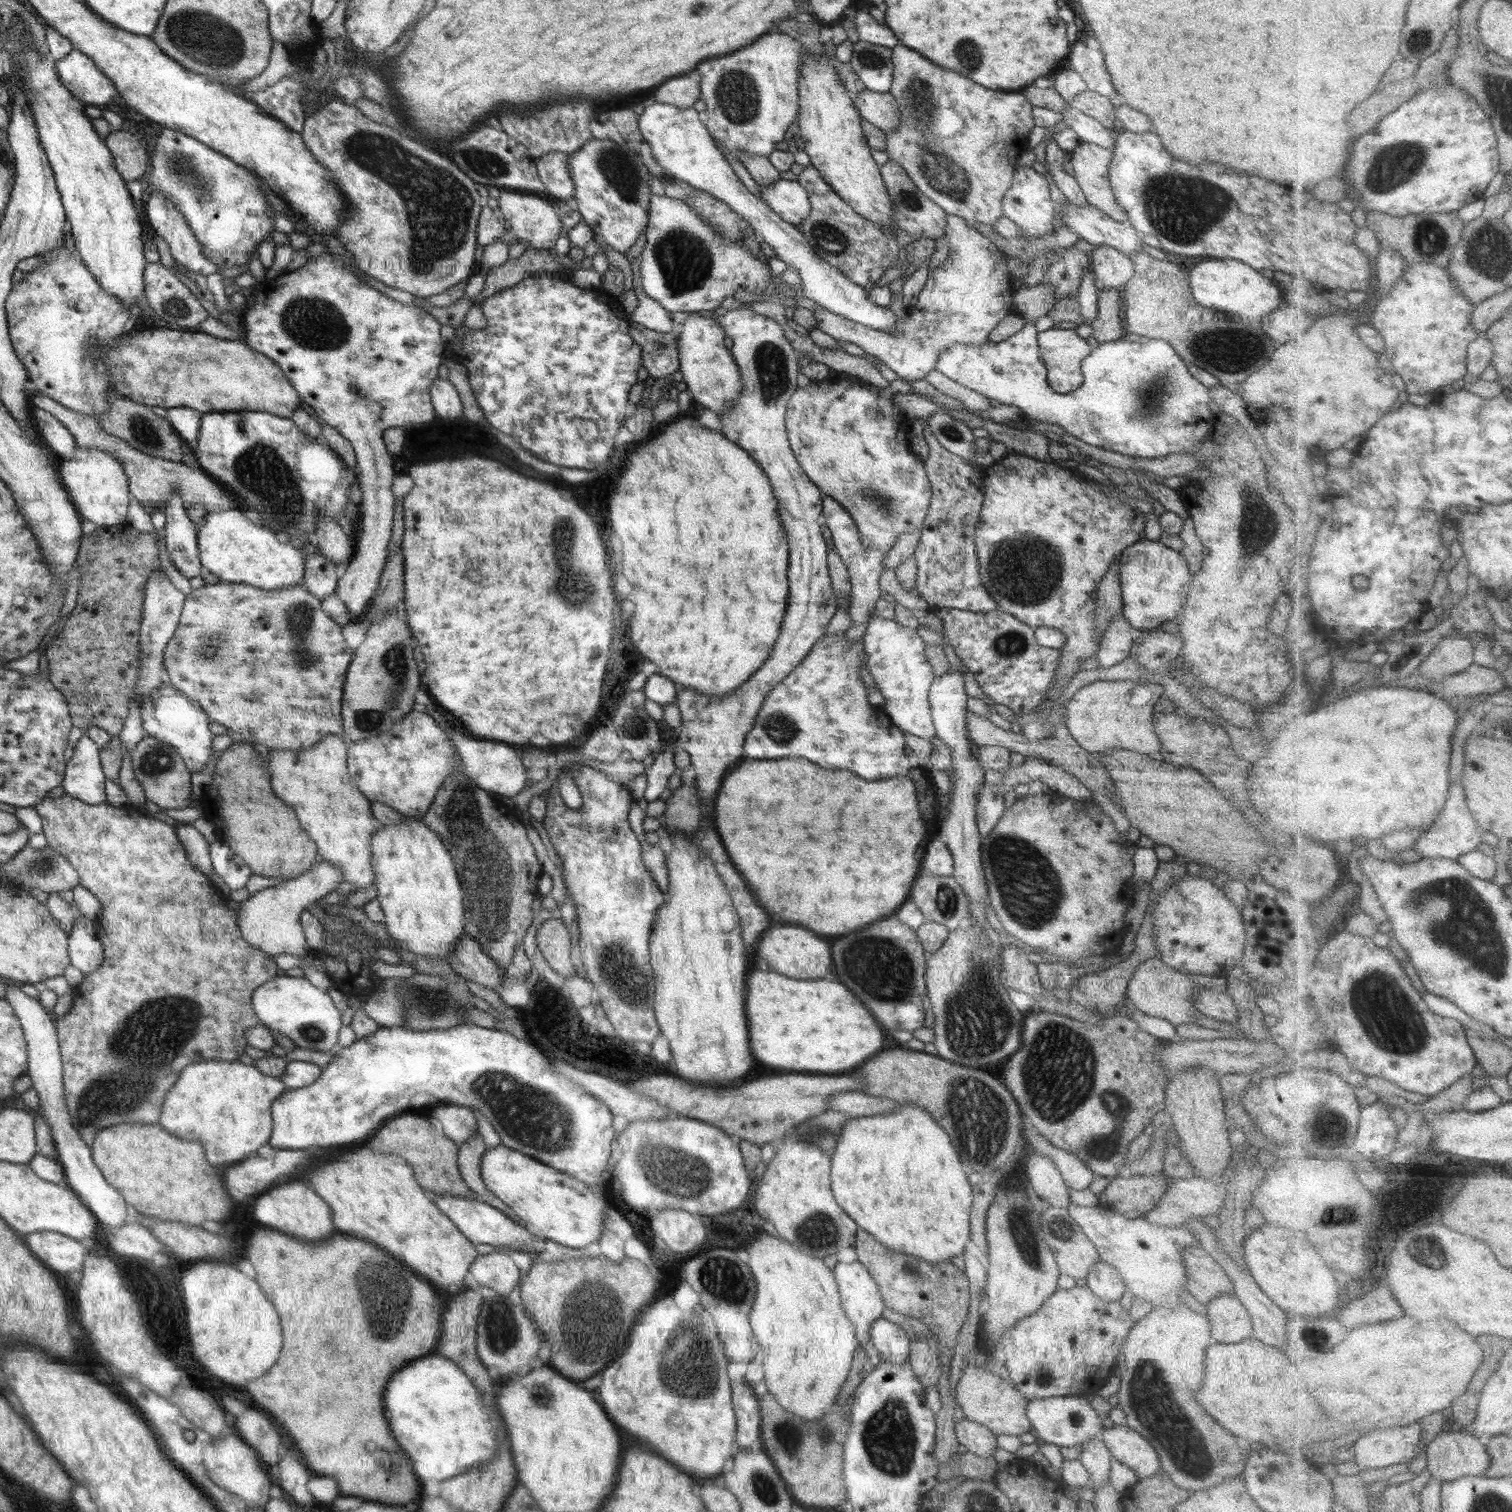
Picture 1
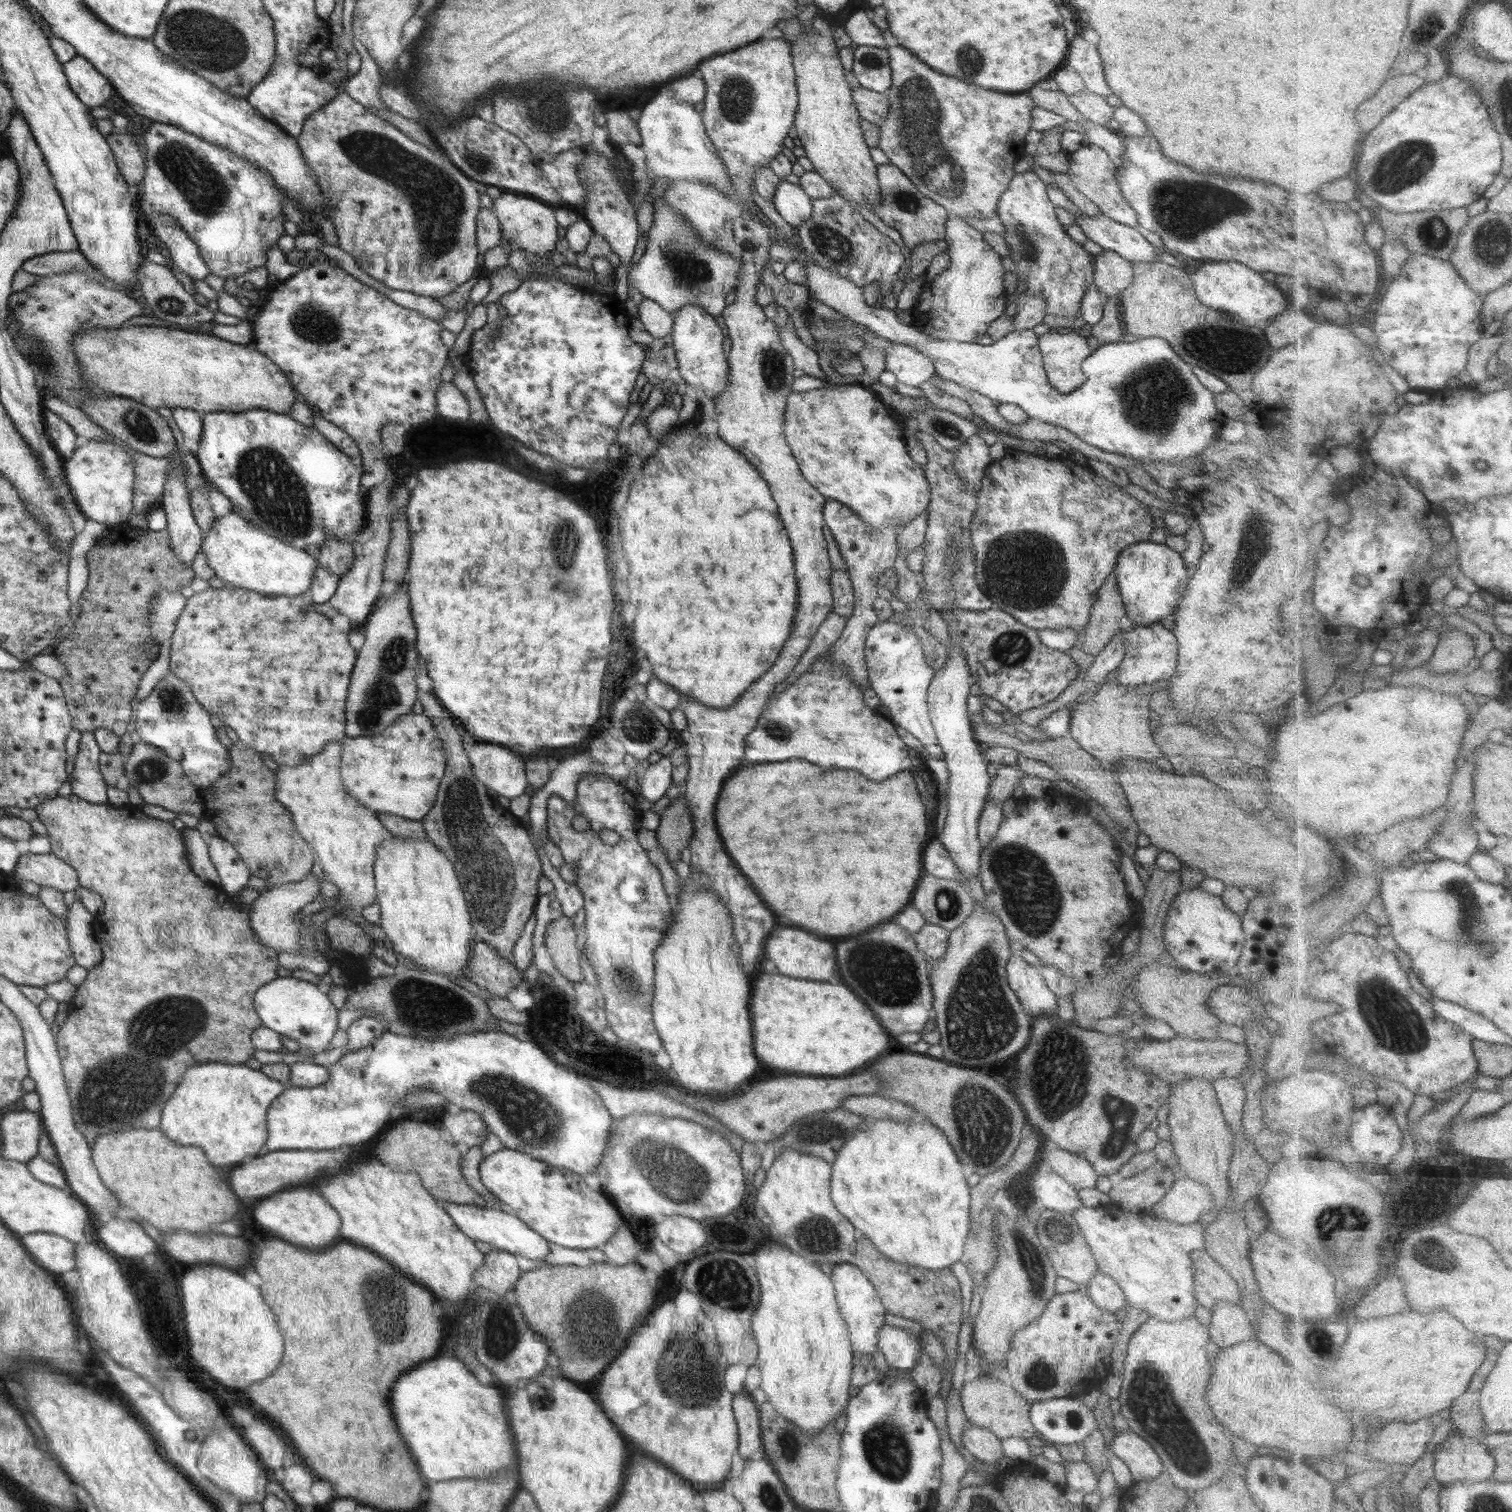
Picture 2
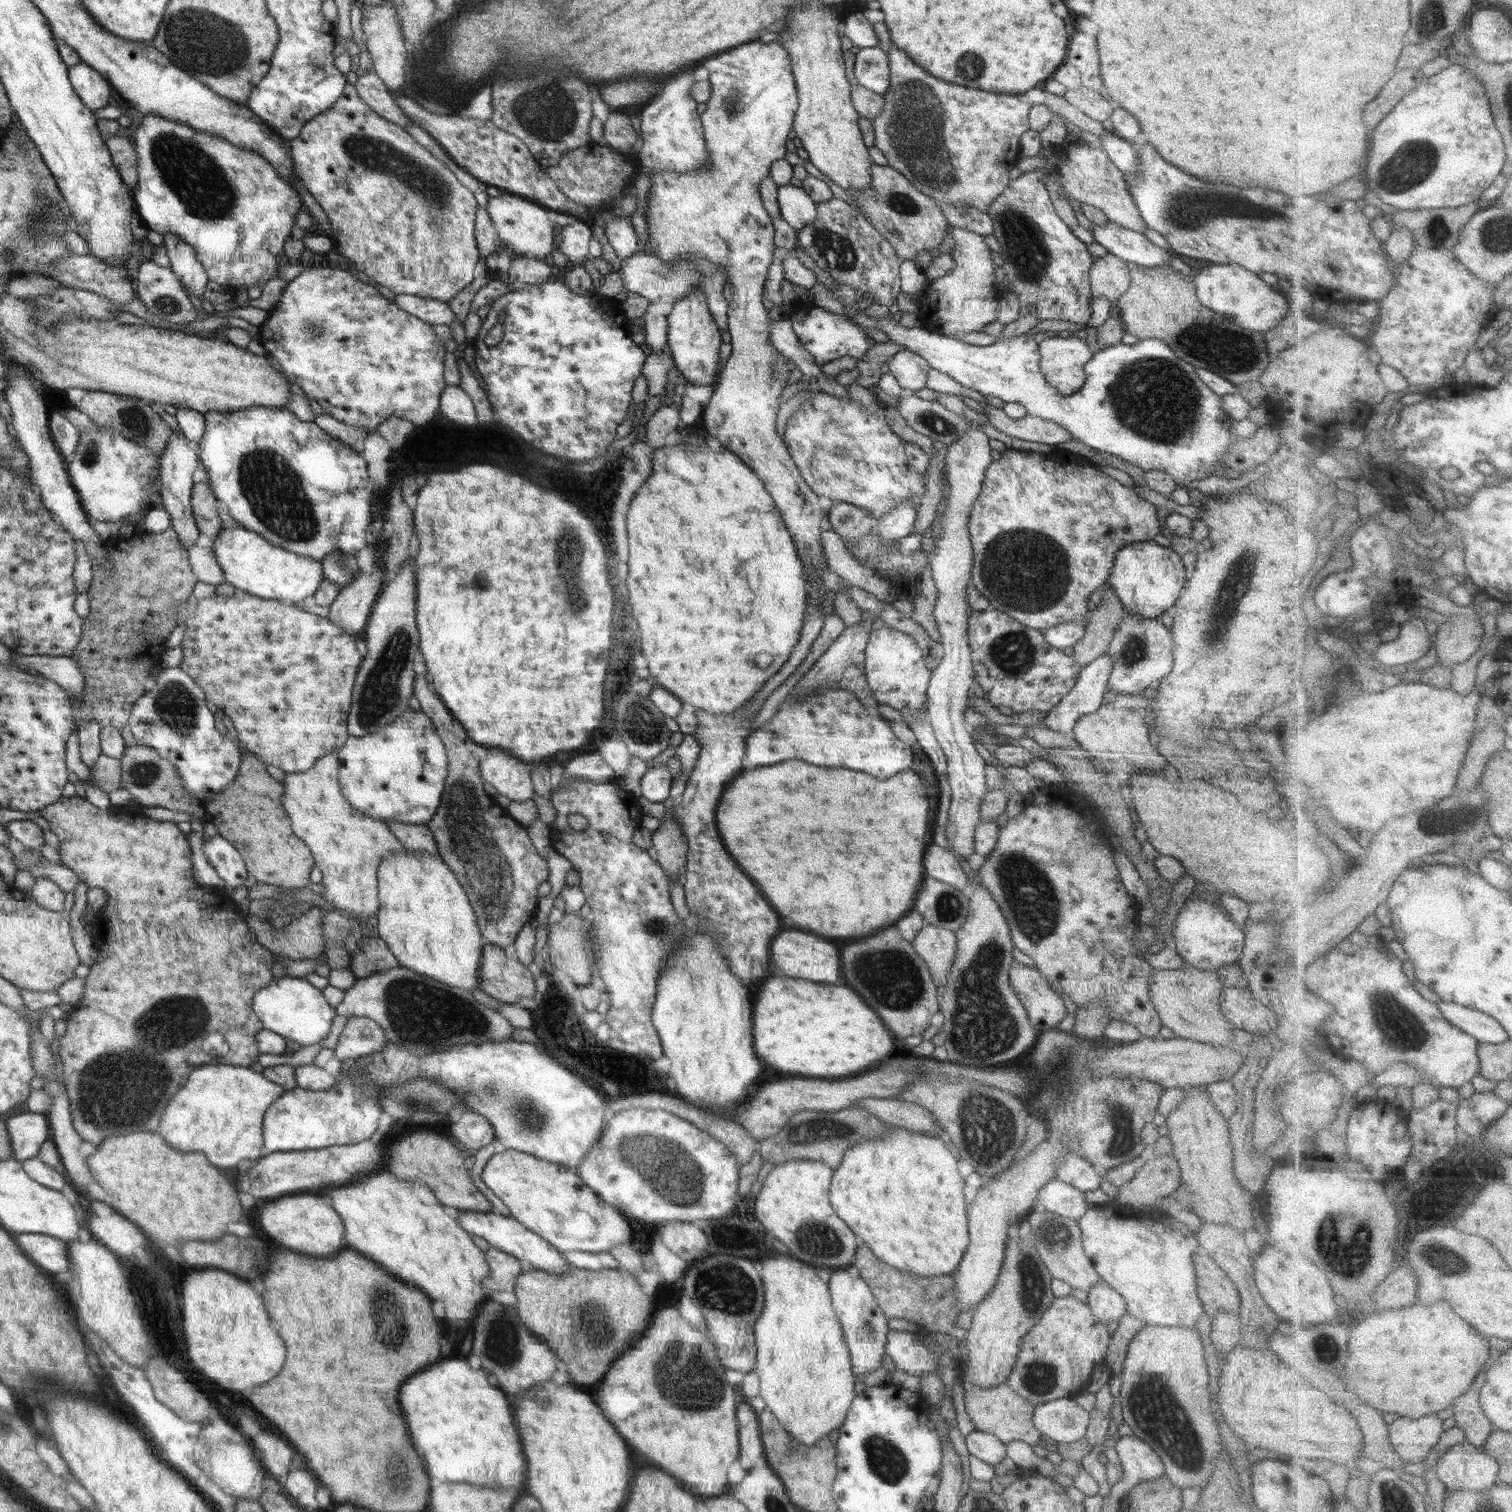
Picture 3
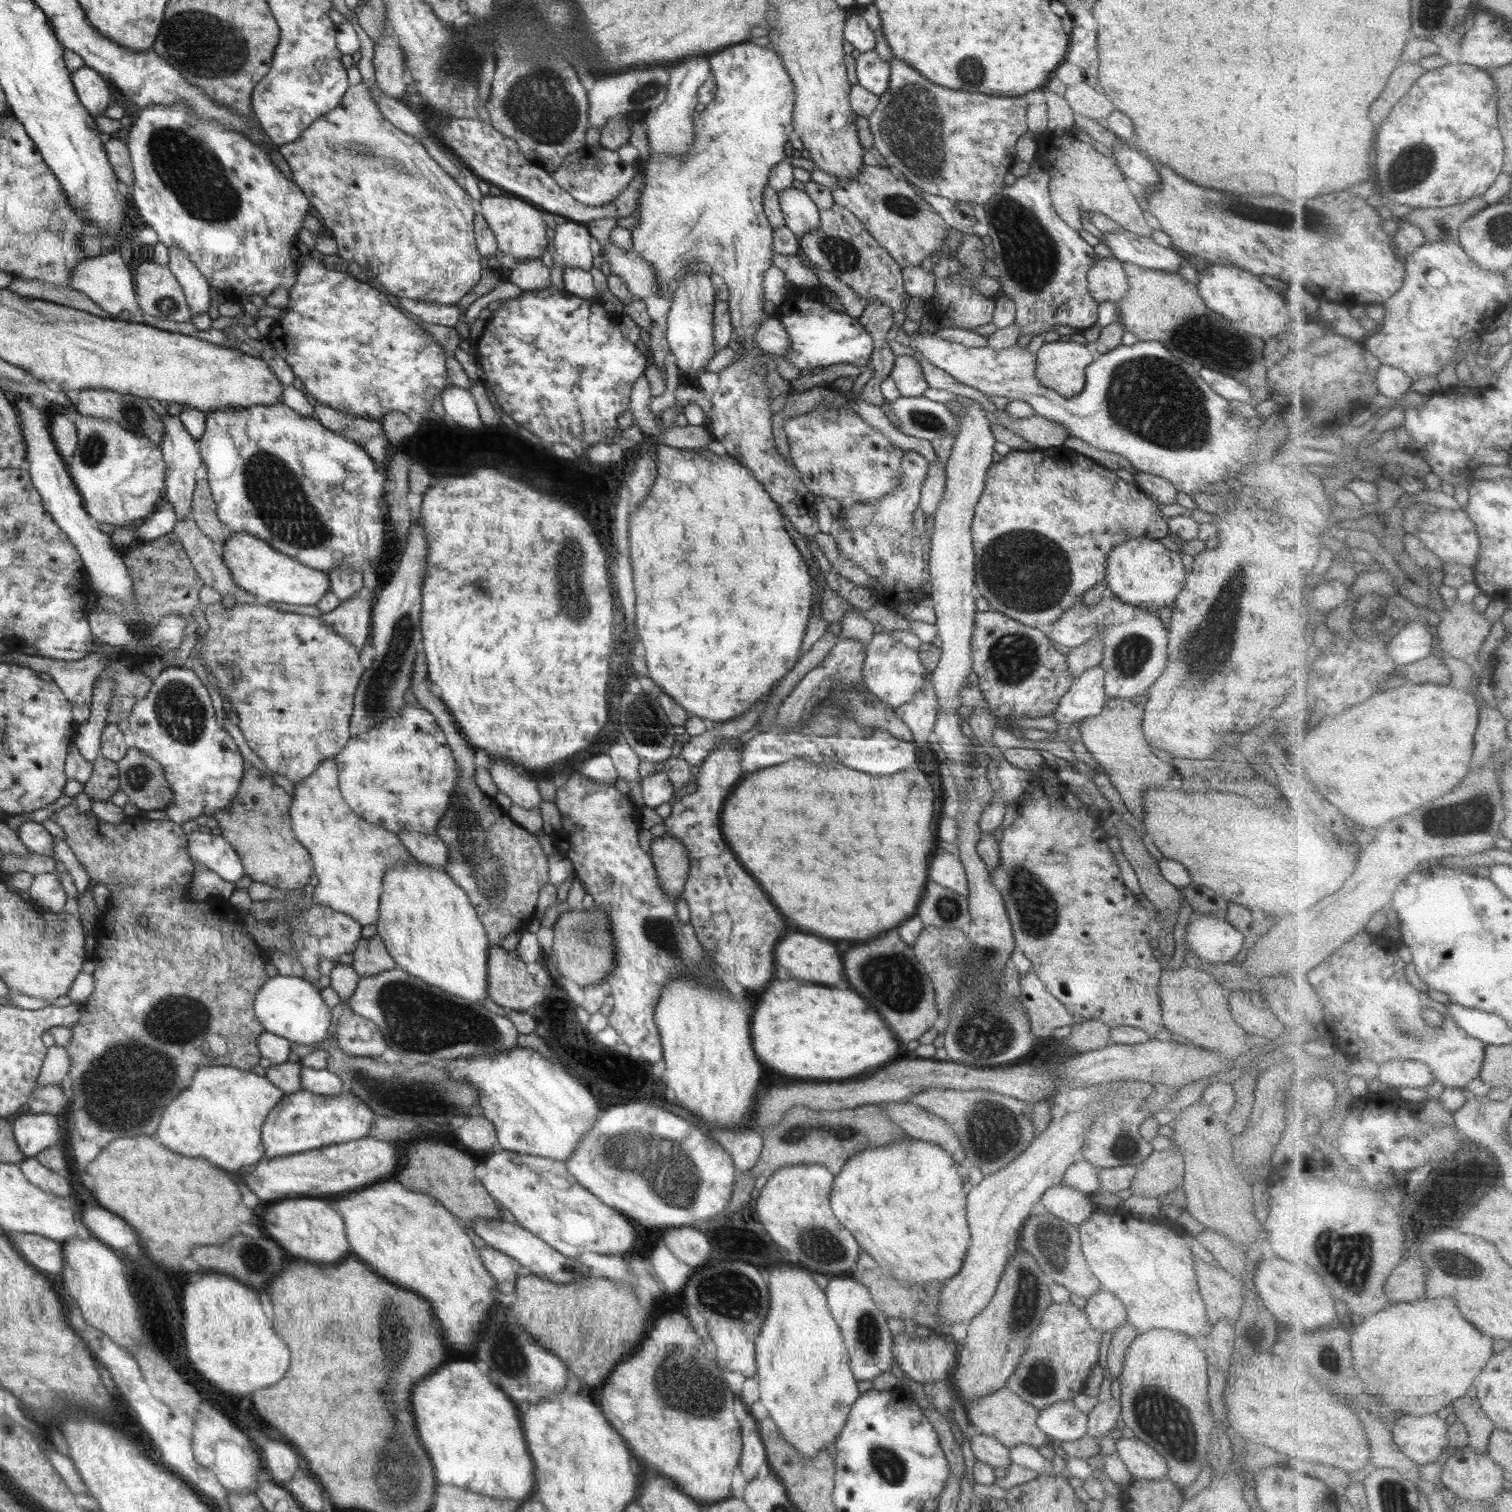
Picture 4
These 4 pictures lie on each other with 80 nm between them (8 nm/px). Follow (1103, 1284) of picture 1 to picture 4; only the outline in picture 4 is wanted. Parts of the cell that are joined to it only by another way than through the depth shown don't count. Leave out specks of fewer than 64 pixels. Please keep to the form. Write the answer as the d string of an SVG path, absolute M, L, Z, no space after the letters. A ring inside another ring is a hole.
M1102 1286L1094 1295L1087 1298L1084 1309L1088 1320L1104 1334L1114 1332L1127 1321L1127 1310L1124 1303Z

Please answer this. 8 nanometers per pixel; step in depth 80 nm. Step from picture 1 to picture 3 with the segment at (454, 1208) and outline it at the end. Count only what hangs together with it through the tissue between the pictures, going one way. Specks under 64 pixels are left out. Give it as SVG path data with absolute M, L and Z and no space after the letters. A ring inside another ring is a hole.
M454 1211L456 1216L458 1216L459 1224L461 1224L462 1228L465 1228L466 1232L484 1238L491 1247L507 1252L518 1260L526 1260L538 1270L543 1270L553 1275L561 1275L571 1271L572 1266L568 1265L560 1255L562 1252L554 1248L554 1245L546 1242L539 1234L526 1228L519 1220L514 1219L512 1216L502 1216L497 1211Z

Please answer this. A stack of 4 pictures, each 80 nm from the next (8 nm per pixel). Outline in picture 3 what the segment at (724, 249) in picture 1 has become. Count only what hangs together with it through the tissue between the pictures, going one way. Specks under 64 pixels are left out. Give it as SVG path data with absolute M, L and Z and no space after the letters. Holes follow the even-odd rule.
M652 252L637 253L628 259L621 259L621 267L618 272L624 276L623 286L630 292L636 292L644 298L650 300L661 300L666 304L675 304L679 300L686 298L695 288L706 295L706 304L711 314L715 318L720 330L727 329L727 310L728 303L724 299L722 291L727 282L727 272L720 266L704 256L688 256L684 260L671 263L666 262Z

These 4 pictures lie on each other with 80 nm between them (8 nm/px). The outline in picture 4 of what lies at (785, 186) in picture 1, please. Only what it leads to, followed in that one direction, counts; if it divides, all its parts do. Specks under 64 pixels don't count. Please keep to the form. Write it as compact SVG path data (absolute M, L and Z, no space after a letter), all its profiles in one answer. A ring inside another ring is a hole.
M790 187L780 191L779 205L785 225L799 238L820 226L819 208L803 190Z

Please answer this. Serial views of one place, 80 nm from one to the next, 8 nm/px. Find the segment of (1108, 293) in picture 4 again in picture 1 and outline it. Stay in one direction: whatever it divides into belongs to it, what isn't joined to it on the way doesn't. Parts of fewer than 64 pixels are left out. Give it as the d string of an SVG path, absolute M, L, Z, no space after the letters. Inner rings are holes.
M1108 245L1097 246L1093 251L1089 266L1099 289L1119 289L1131 280L1135 264L1129 256Z

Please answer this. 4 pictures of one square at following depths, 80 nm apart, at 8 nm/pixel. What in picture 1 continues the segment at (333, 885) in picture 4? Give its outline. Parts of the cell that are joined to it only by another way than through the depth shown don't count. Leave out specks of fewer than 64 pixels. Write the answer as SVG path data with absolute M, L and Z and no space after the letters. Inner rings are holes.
M326 736L313 747L297 751L269 749L269 771L272 773L273 791L286 804L294 808L302 828L318 845L324 861L332 863L343 874L343 881L356 884L356 890L371 887L376 883L372 863L372 836L383 825L371 811L371 802L351 780L348 759L348 740L344 736Z

